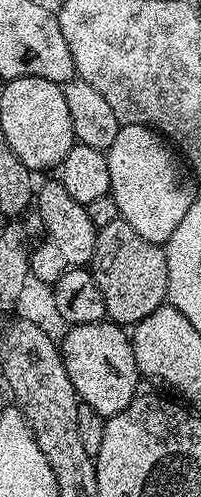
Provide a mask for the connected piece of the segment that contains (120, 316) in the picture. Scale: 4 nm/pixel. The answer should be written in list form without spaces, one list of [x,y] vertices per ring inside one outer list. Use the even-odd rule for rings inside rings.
[[[122,218],[98,227],[89,269],[97,280],[97,288],[101,288],[101,296],[105,296],[107,318],[124,328],[134,327],[167,302],[169,272],[166,249],[160,243],[137,236]]]

